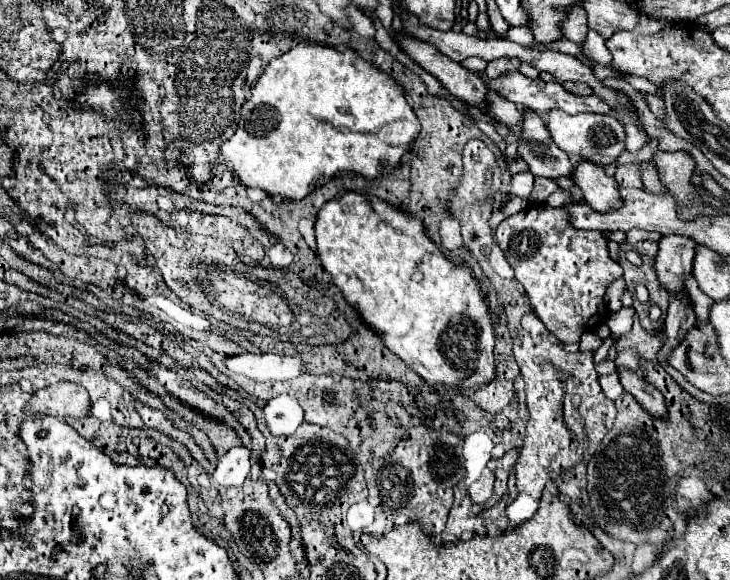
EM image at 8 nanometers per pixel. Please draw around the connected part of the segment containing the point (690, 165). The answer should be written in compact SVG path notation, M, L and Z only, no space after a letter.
M657 148L651 160L657 168L661 184L675 198L681 220L689 222L699 216L713 214L711 208L707 208L703 202L697 200L697 190L691 184L695 160L691 158L689 152L663 152Z

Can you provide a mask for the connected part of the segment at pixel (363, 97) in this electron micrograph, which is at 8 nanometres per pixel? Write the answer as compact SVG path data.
M299 42L297 46L293 46L291 50L287 50L279 58L273 58L267 64L265 72L259 76L259 80L251 88L251 98L241 108L241 120L239 120L235 134L223 142L221 154L231 164L233 172L239 176L239 180L245 186L257 186L265 190L267 194L279 194L281 198L287 198L287 200L301 200L305 198L305 194L309 194L309 190L315 190L315 186L319 186L323 180L333 178L337 172L357 172L361 176L375 178L377 170L381 170L383 160L387 160L391 166L401 160L401 156L407 152L407 148L411 148L411 144L419 136L419 130L421 126L417 122L417 116L413 114L413 108L407 102L403 86L397 84L389 74L385 74L375 64L363 60L349 44L341 44L341 48L337 48L337 46L319 44L319 42Z

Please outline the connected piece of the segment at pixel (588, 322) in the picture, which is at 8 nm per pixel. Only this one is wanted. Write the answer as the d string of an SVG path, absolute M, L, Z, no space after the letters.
M529 206L515 216L503 220L495 230L497 242L507 258L507 262L515 270L515 278L525 288L535 314L547 326L547 330L561 342L561 344L577 344L581 334L593 330L599 320L605 318L605 290L609 282L623 276L623 268L609 258L607 240L597 230L577 230L571 224L571 216L565 208L551 208L551 206Z

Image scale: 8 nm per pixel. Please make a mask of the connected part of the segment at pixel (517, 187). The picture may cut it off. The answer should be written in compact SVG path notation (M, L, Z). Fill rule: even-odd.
M521 172L521 174L515 174L513 180L511 180L511 194L517 194L517 196L523 196L523 198L529 198L531 190L533 190L533 180L535 176L529 174L529 172Z

